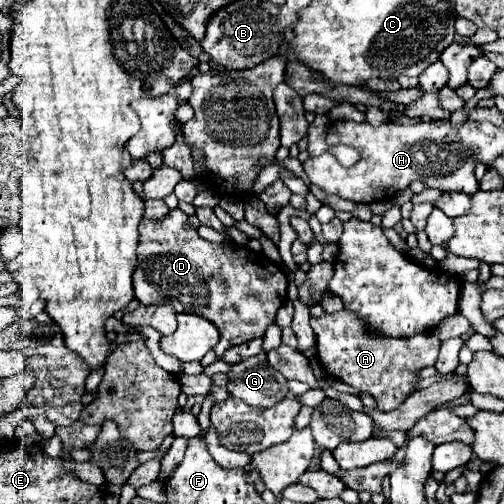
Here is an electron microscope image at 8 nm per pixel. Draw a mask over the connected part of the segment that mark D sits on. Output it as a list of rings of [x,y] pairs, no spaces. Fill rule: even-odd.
[[[175,208],[161,222],[141,220],[133,288],[141,304],[173,304],[177,312],[197,314],[215,324],[221,346],[213,350],[221,356],[231,346],[263,338],[267,326],[275,322],[275,314],[285,302],[287,274],[263,252],[253,252],[235,242],[217,244],[203,240],[197,230],[189,226],[187,216]]]

